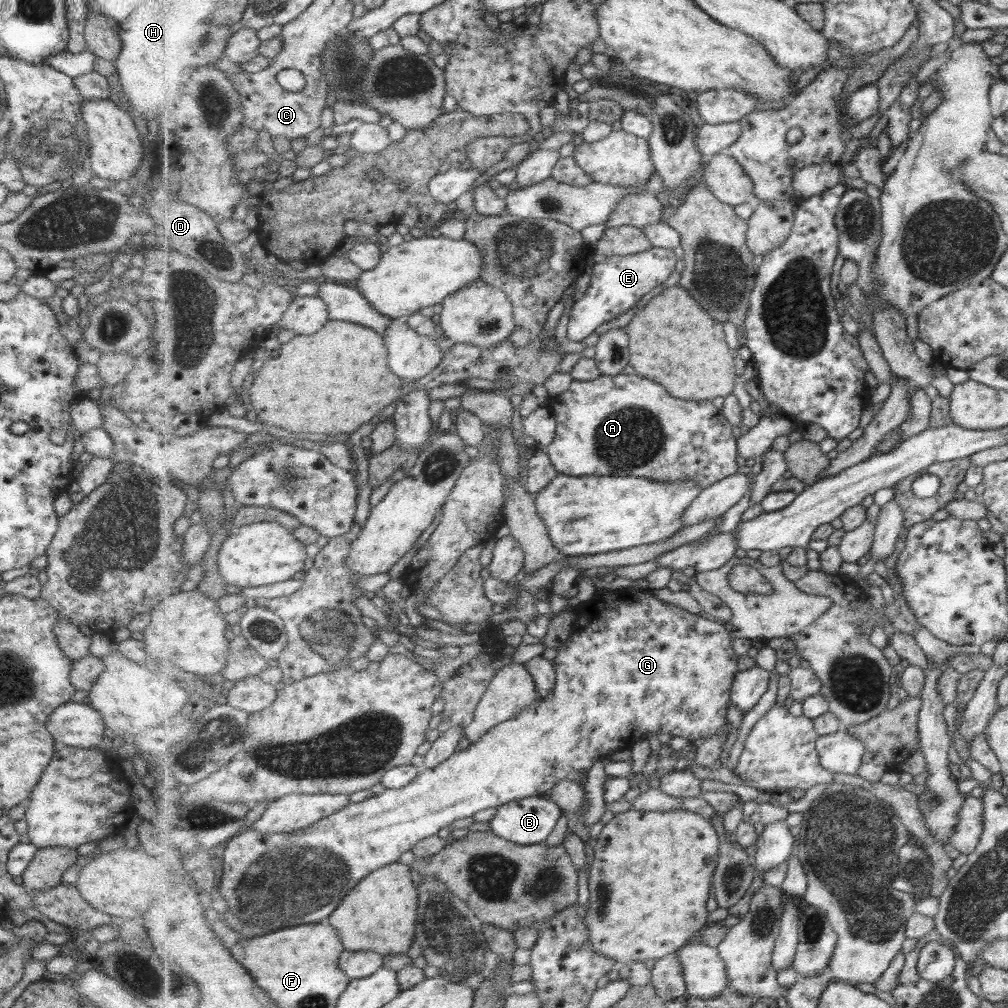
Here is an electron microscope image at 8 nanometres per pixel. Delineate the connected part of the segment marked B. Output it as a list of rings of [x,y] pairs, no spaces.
[[[533,796],[498,806],[496,814],[487,823],[493,833],[504,839],[522,845],[539,844],[549,838],[563,812],[564,810],[552,798]]]

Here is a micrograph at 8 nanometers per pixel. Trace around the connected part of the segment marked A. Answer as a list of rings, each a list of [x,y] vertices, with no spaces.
[[[602,374],[597,380],[573,380],[566,391],[551,398],[548,406],[558,428],[547,452],[558,473],[568,476],[637,476],[675,484],[695,480],[703,489],[739,473],[733,426],[711,400],[675,398],[661,384],[639,374]]]

